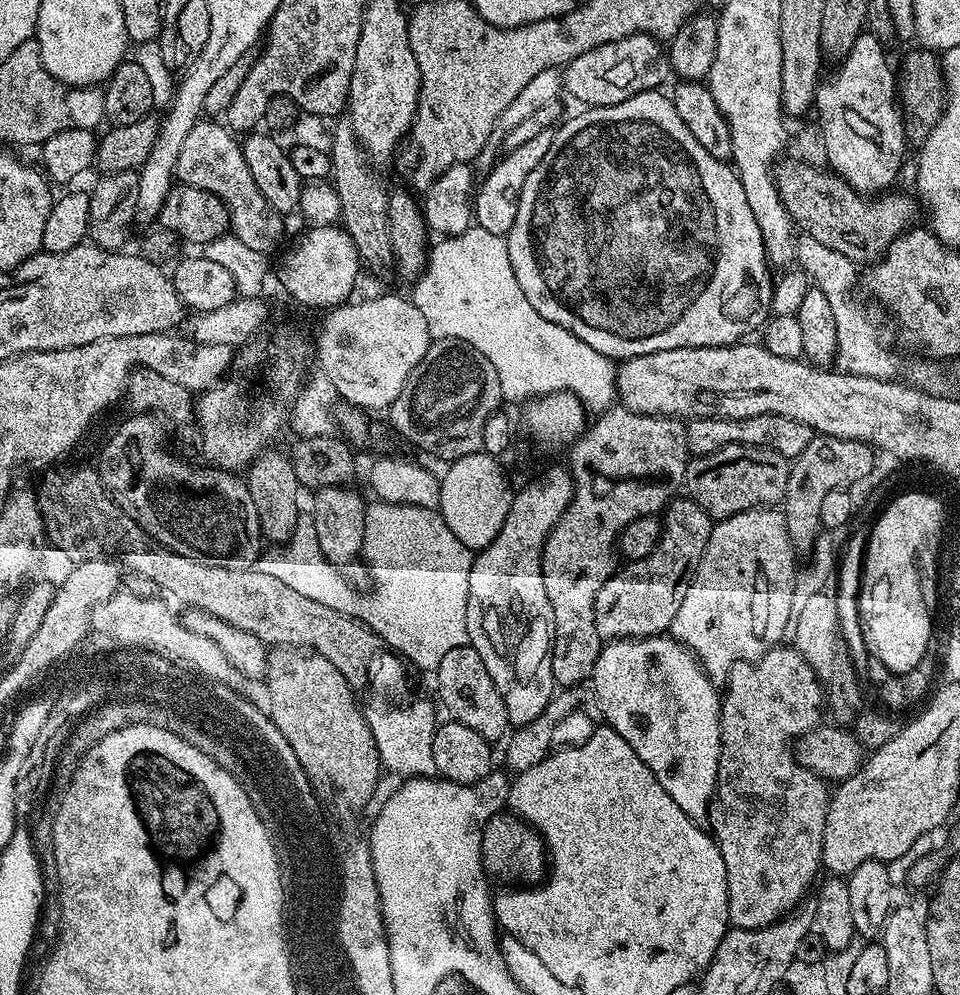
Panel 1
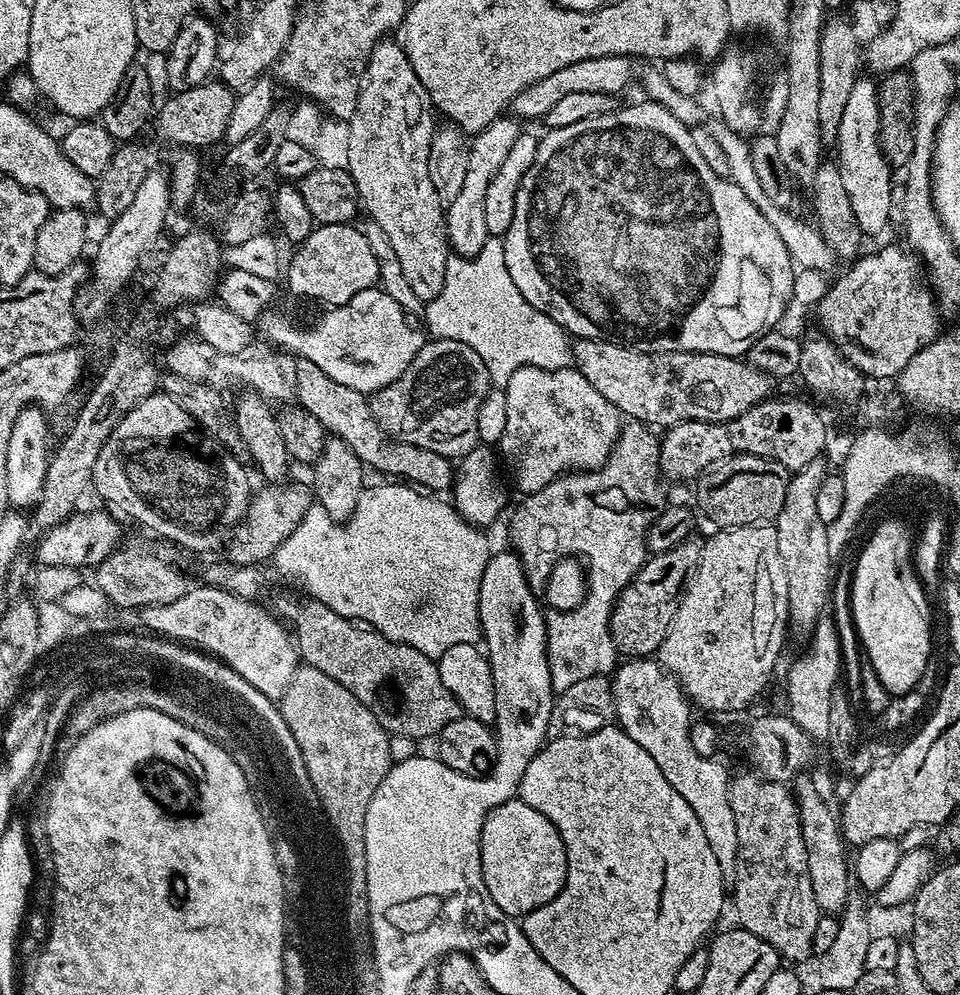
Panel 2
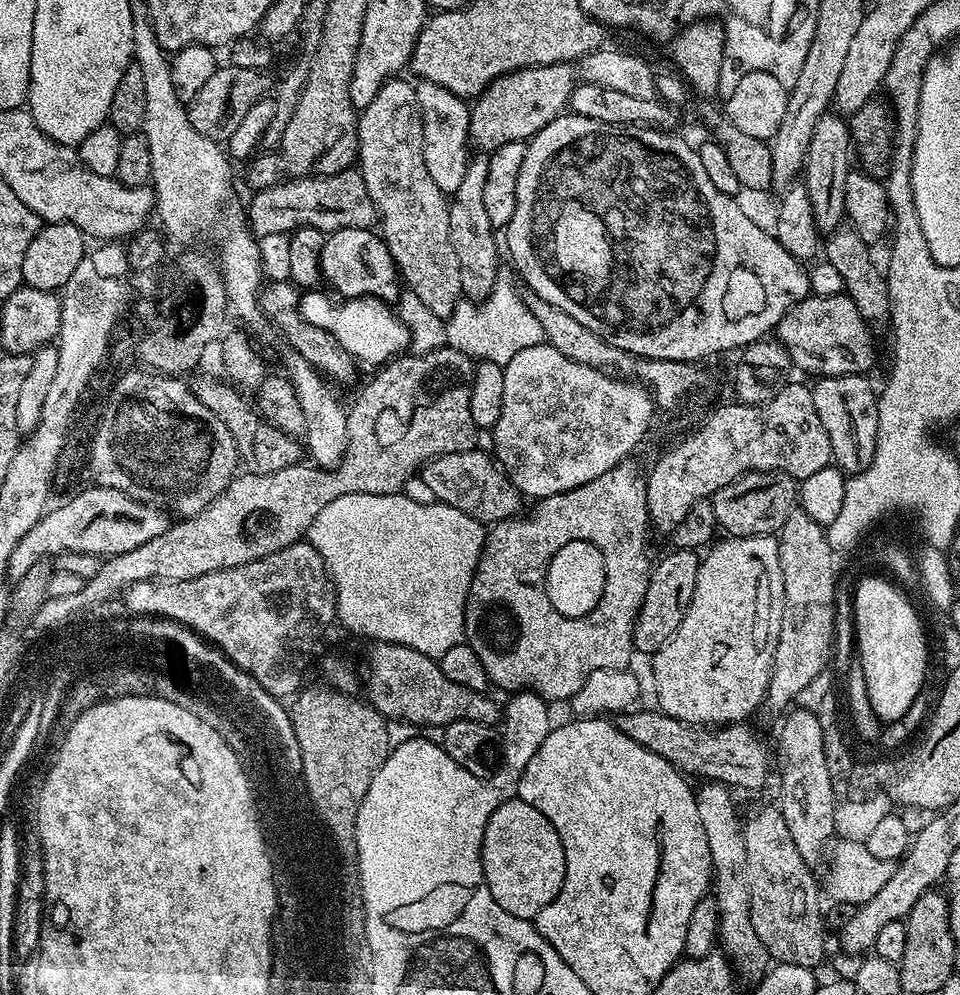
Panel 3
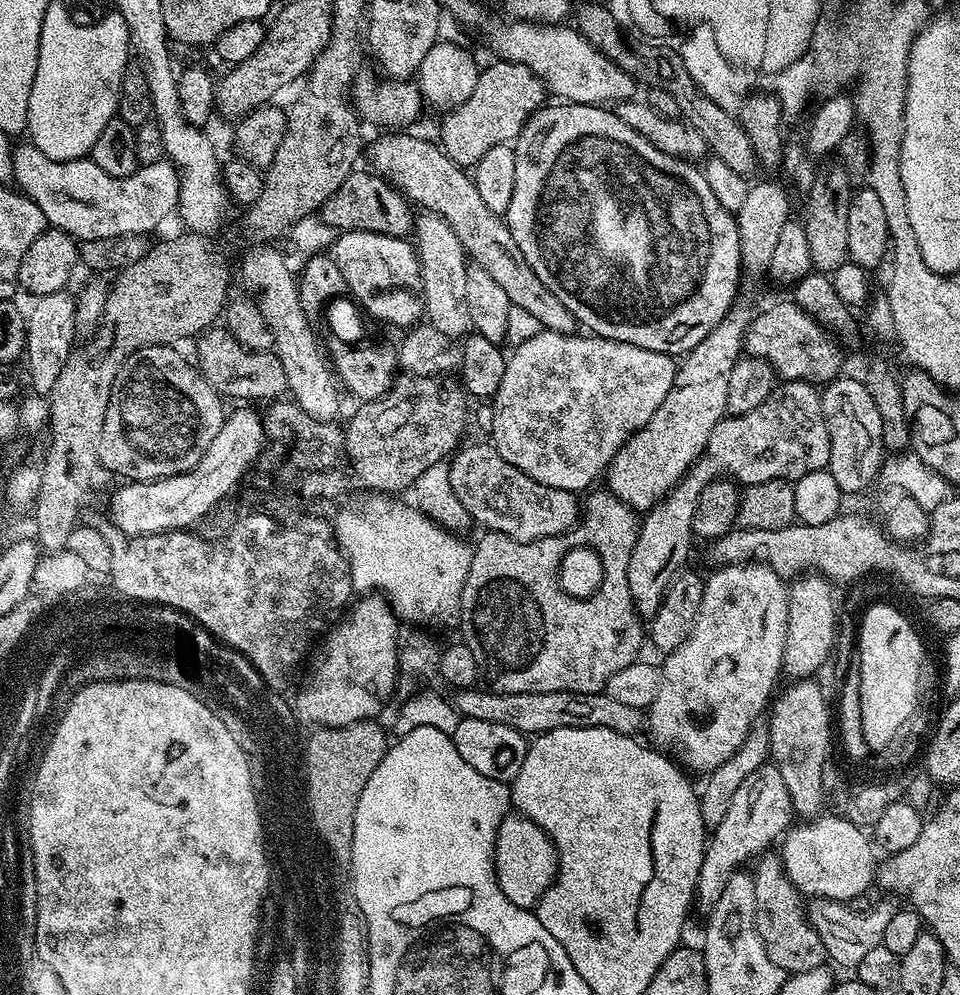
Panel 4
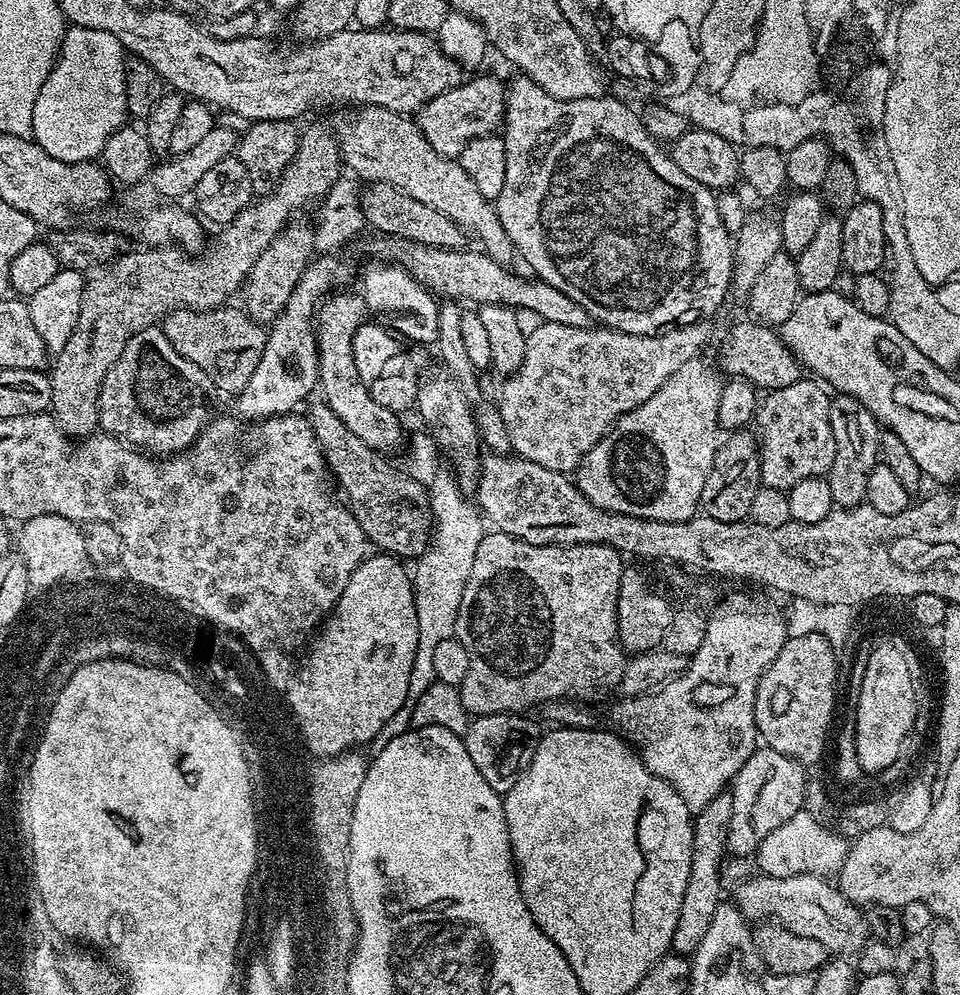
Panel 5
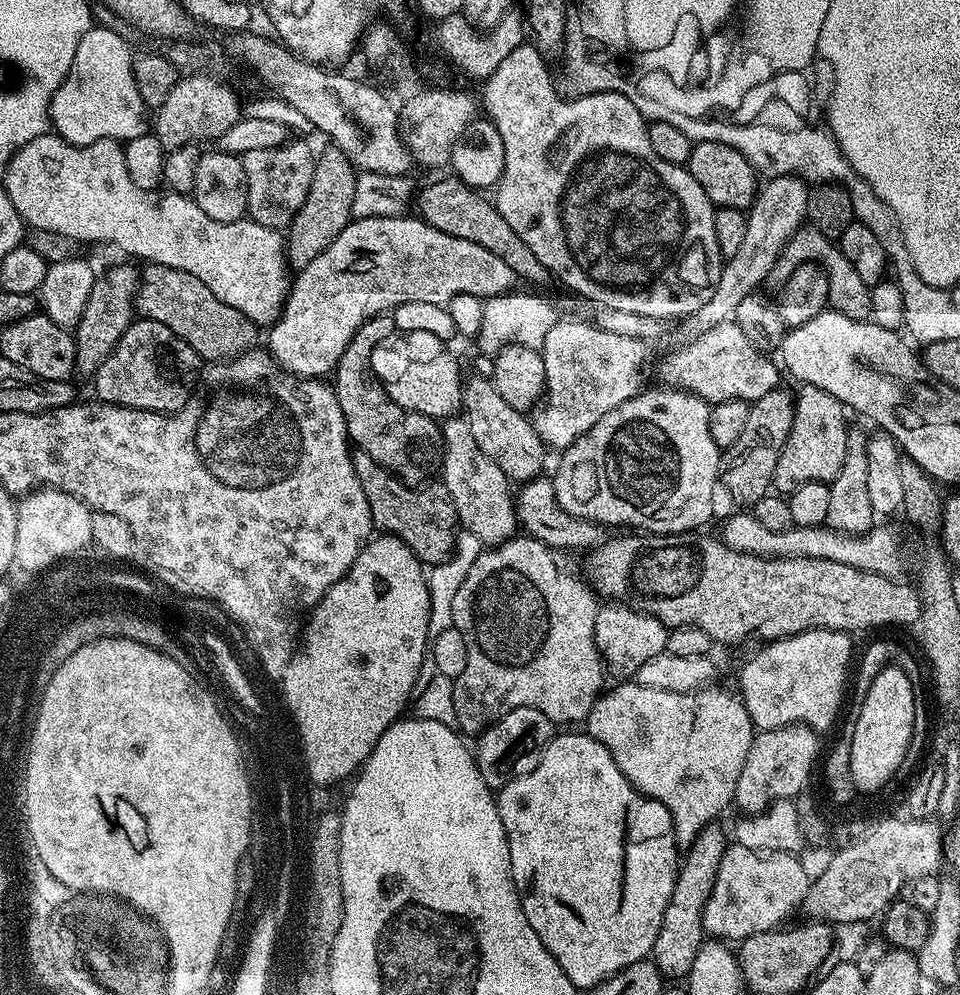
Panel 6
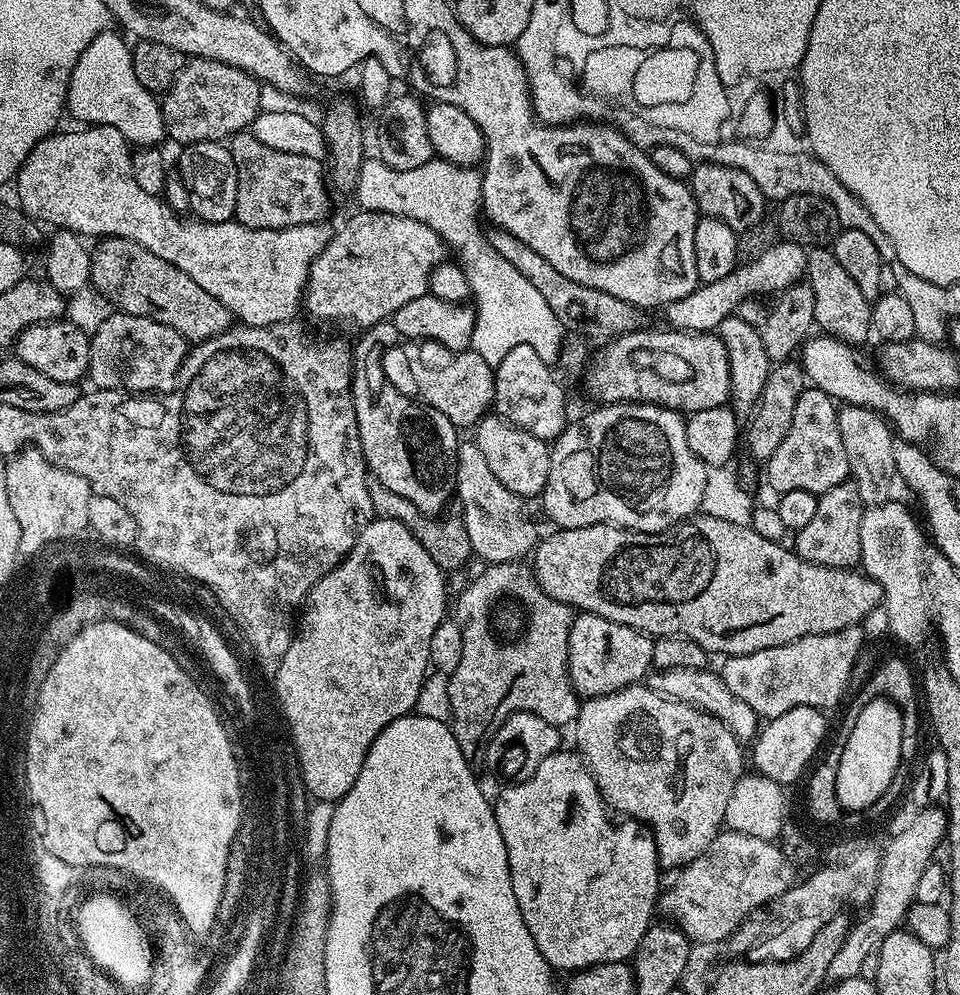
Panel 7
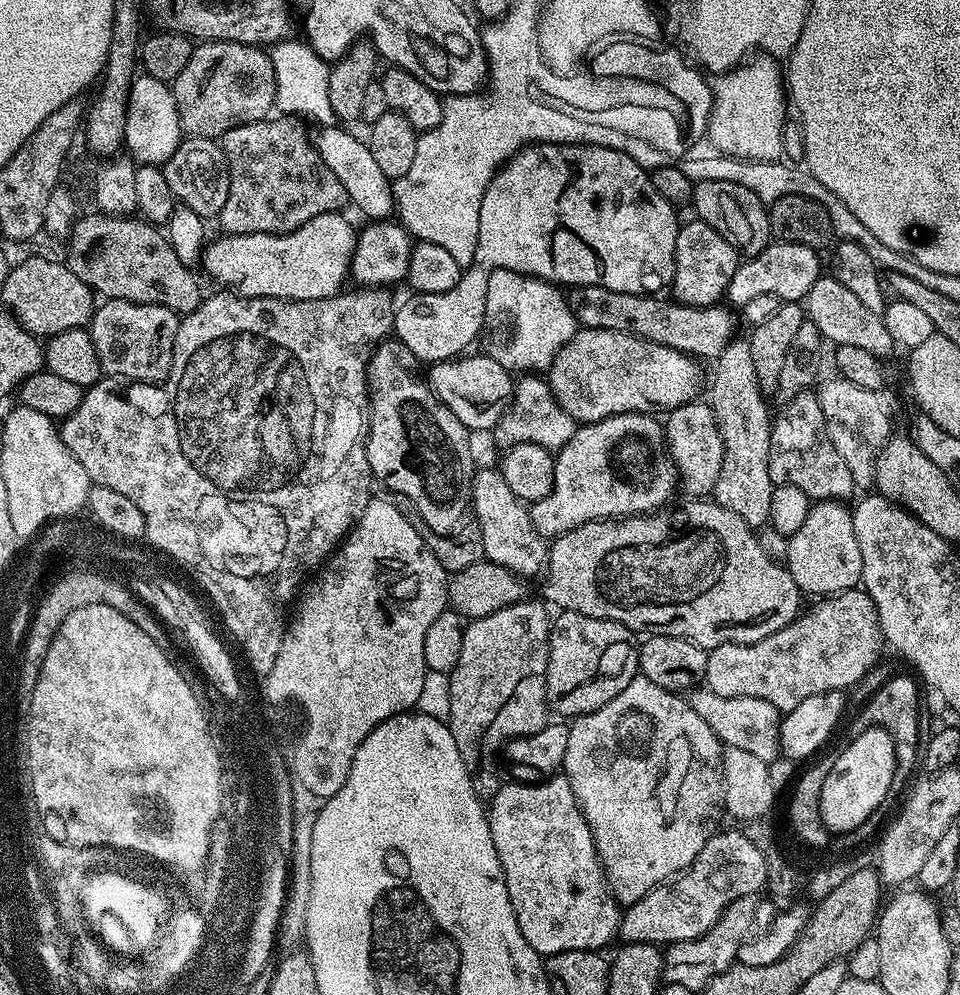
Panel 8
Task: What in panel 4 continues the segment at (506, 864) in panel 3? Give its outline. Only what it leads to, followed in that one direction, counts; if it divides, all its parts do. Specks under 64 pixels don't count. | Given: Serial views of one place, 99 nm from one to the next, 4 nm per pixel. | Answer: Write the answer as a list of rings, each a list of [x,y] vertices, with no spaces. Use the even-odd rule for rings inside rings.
[[[509,814],[499,824],[493,860],[499,888],[519,908],[535,907],[558,871],[558,857],[552,840],[534,821],[519,814]]]

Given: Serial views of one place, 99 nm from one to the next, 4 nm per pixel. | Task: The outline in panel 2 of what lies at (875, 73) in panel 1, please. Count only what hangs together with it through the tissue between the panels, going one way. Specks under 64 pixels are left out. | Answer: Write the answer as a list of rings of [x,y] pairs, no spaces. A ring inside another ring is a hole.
[[[857,78],[850,98],[842,109],[842,122],[838,122],[838,134],[834,141],[834,160],[840,167],[842,183],[846,186],[854,218],[863,235],[880,236],[888,228],[892,216],[892,172],[893,165],[880,148],[880,119],[878,118],[878,98],[875,79]]]

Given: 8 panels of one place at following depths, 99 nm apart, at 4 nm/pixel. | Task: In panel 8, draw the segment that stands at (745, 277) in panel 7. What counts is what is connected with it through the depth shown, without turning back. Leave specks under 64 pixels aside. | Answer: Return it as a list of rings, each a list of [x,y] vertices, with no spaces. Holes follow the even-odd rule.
[[[769,243],[756,256],[747,257],[737,268],[734,278],[726,293],[729,305],[748,304],[759,296],[777,296],[780,302],[800,302],[807,297],[810,286],[822,274],[817,249],[807,248],[801,244]]]

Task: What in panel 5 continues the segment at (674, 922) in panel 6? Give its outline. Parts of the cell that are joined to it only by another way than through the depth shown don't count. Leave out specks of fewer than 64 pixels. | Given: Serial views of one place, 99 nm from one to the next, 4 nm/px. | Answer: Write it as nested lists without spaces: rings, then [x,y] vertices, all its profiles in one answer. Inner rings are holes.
[[[731,791],[718,794],[702,810],[695,813],[692,822],[692,857],[690,858],[690,882],[686,882],[686,894],[682,894],[682,910],[678,914],[678,926],[674,926],[671,951],[691,954],[698,950],[698,942],[706,934],[714,910],[722,903],[720,896],[720,859],[726,856],[730,814],[734,814],[734,798]]]

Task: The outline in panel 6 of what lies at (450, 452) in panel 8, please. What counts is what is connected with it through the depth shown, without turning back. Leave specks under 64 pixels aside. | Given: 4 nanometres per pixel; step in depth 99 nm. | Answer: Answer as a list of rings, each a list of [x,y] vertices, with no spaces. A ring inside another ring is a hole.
[[[388,314],[372,316],[362,322],[358,330],[350,338],[350,342],[344,348],[342,358],[336,363],[334,369],[334,391],[338,398],[338,406],[342,408],[344,421],[348,427],[349,441],[359,451],[370,454],[374,462],[378,462],[382,467],[400,477],[405,484],[413,486],[419,485],[425,479],[424,475],[428,472],[428,467],[432,463],[437,463],[438,457],[442,452],[440,442],[440,424],[431,416],[424,416],[420,412],[411,412],[402,406],[398,406],[384,392],[384,386],[372,375],[372,351],[376,344],[383,344],[385,340],[393,335],[394,325],[392,317]]]

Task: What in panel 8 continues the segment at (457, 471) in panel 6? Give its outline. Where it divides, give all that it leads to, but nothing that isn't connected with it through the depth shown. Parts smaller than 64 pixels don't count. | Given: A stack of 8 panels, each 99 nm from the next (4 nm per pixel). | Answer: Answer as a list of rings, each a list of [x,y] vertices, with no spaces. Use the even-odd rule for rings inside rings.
[[[495,467],[475,469],[472,478],[470,497],[471,515],[476,515],[476,524],[480,527],[480,544],[484,547],[483,559],[498,566],[506,566],[515,576],[539,577],[548,563],[549,545],[545,537],[540,536],[532,525],[529,505],[516,497],[514,490],[506,486]]]

